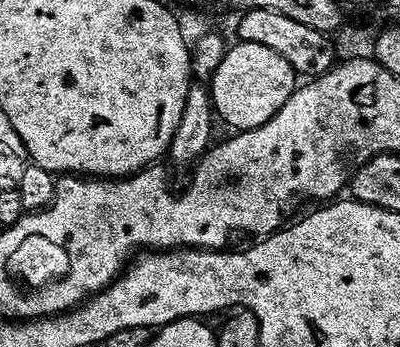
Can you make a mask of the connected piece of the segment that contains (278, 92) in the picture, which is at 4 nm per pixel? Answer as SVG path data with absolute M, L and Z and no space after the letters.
M237 41L235 45L225 49L222 64L218 64L210 79L210 93L215 117L239 132L258 128L275 116L295 92L298 75L290 60L278 56L274 48L266 48L266 44Z

